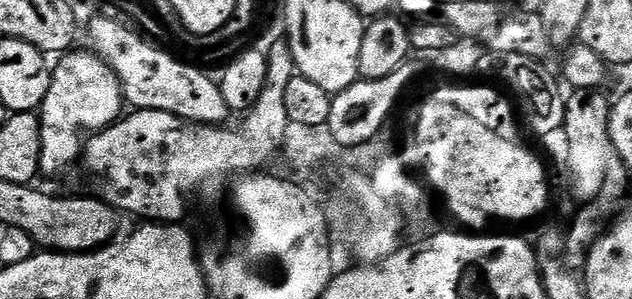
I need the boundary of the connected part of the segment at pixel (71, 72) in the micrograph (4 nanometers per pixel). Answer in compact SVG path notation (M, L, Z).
M73 50L61 58L64 60L60 64L55 64L50 89L38 109L42 129L41 176L56 175L66 170L75 159L77 162L81 158L86 136L103 131L121 118L125 110L124 91L118 77L105 59L88 51Z

